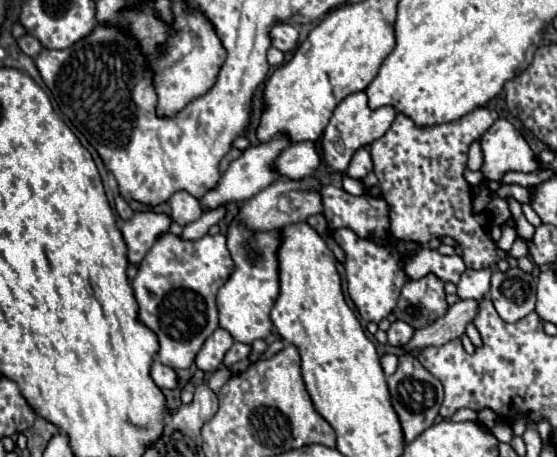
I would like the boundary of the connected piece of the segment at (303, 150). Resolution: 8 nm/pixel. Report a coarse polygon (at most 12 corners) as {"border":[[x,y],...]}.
{"border":[[314,141],[280,153],[276,169],[290,179],[310,177],[320,167]]}

